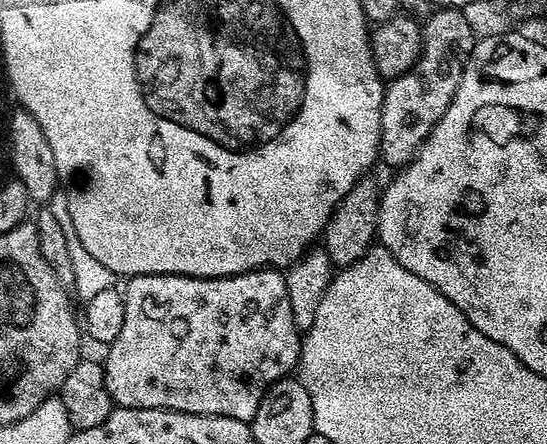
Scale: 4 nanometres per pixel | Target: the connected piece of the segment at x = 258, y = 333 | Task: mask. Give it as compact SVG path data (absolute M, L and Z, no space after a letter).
M257 267L239 275L229 275L219 279L201 279L187 275L132 275L124 286L124 326L116 341L108 345L110 351L104 358L106 384L111 400L117 406L132 409L168 409L197 415L219 415L232 417L236 421L249 423L256 417L256 409L264 393L277 379L285 379L297 368L298 355L302 351L302 335L296 321L292 321L292 301L288 301L288 285L285 274L272 267Z

